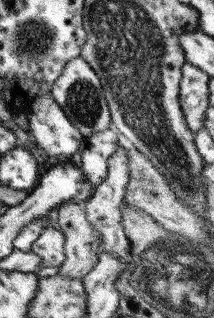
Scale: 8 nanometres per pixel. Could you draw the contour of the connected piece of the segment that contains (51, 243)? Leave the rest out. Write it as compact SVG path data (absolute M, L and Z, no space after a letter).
M46 225L38 238L28 243L28 251L39 258L39 266L59 266L65 259L64 237L55 226Z

